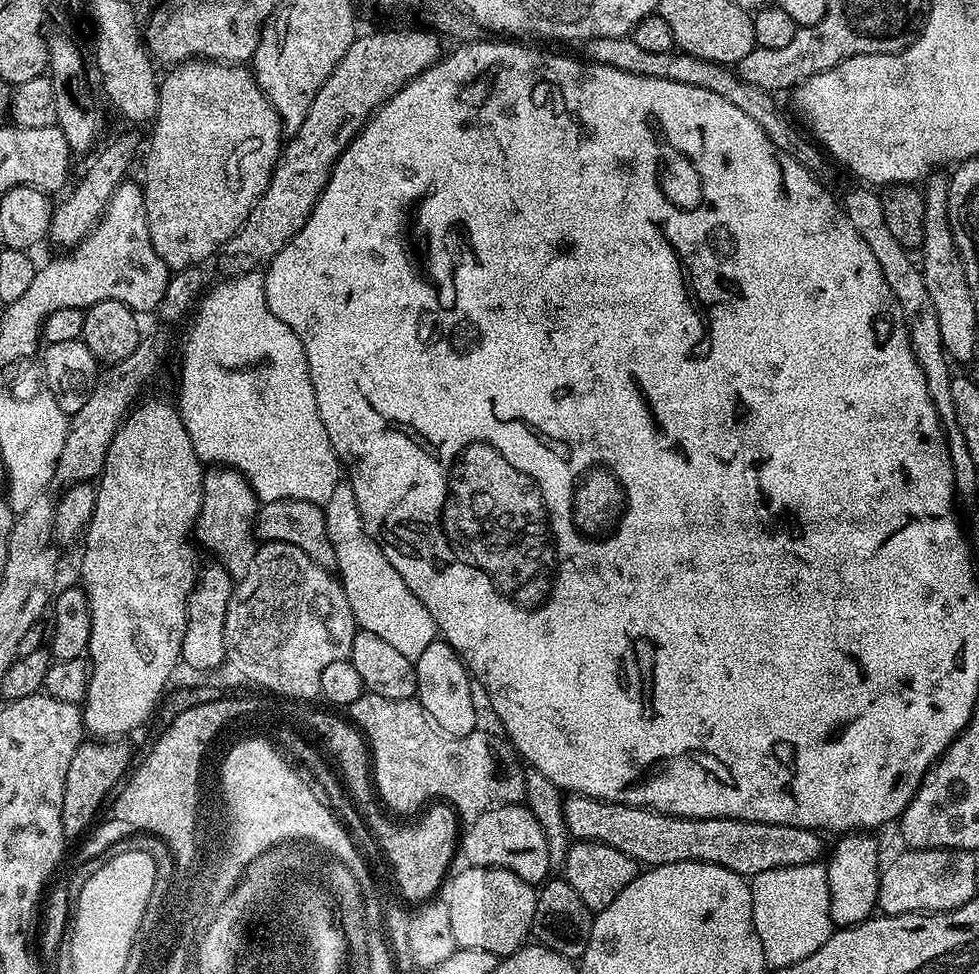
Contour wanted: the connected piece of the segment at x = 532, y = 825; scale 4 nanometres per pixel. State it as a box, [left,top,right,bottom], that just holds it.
[462,804,553,886]

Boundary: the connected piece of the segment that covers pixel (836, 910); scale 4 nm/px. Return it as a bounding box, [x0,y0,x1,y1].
[826,830,882,928]

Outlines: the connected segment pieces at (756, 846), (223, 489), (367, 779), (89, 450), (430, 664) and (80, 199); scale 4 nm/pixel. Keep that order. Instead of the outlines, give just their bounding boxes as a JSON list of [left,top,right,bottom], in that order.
[[563,794,826,878],[194,466,258,582],[342,752,458,902],[54,328,171,486],[414,638,478,736],[47,132,136,250]]

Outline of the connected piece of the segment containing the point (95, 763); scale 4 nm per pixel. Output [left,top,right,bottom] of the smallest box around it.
[62,742,133,838]

